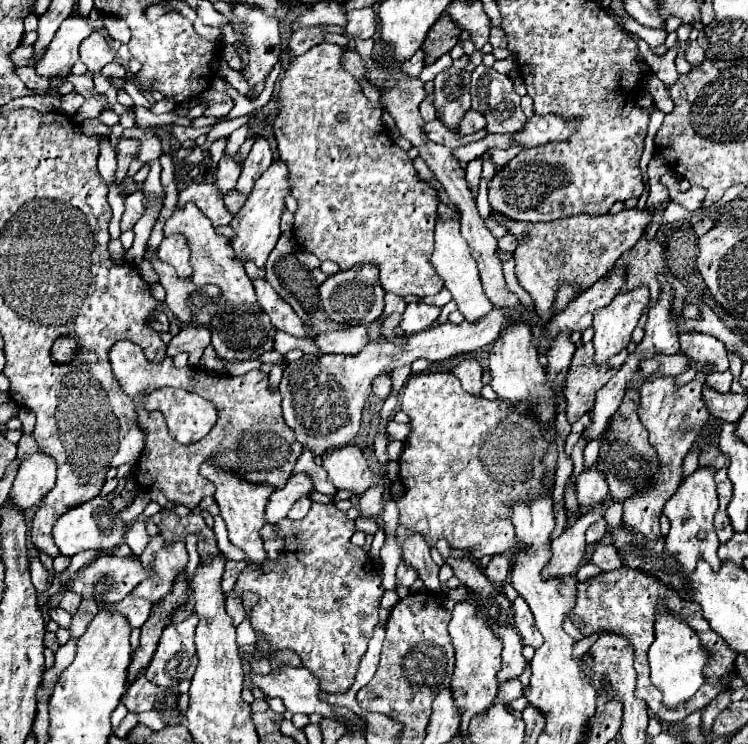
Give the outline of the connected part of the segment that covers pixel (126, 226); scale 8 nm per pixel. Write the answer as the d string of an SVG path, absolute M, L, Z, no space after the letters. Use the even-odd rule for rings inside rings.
M134 192L126 198L126 212L122 216L122 230L130 230L138 218L144 214L144 204L146 204L146 192Z

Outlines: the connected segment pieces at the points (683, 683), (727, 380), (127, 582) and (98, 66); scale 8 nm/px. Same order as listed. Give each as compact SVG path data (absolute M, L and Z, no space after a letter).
M660 604L660 612L656 614L656 640L650 646L648 660L652 670L650 680L664 694L664 704L670 708L692 698L696 690L704 684L702 668L708 662L708 652L700 646L696 632L688 624L678 620L674 614L670 614L662 604Z
M712 372L706 376L706 384L718 392L730 392L732 388L732 372Z
M104 554L98 556L96 560L92 560L88 566L80 568L72 582L70 582L70 590L76 594L82 594L84 598L94 598L96 602L120 602L124 596L128 596L144 578L152 576L152 570L142 568L140 560L136 556L130 558L120 558L120 556L112 556L112 554Z
M102 32L90 34L80 46L80 60L88 66L90 72L98 74L106 64L114 60L114 50L110 40Z

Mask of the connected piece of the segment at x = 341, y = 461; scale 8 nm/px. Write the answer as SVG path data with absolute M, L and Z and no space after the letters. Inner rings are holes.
M352 444L344 448L336 448L330 454L324 454L322 466L326 468L328 478L334 482L338 490L350 488L354 496L364 494L368 488L382 482L382 478L376 478L370 472L362 450Z

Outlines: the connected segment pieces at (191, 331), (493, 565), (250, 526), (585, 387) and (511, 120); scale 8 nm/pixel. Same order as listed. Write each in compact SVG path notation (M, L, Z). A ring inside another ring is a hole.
M186 326L178 336L166 345L166 355L174 357L180 352L188 352L188 366L198 366L204 348L210 344L210 330L204 326Z
M500 554L500 556L494 556L490 560L490 564L486 566L484 574L488 576L490 582L502 582L510 574L510 568L512 568L512 560L506 554Z
M208 460L208 462L204 462L200 466L200 474L204 478L208 478L216 486L214 498L216 498L216 502L220 506L220 516L226 522L226 528L228 528L228 534L230 534L230 542L234 546L242 548L252 562L262 564L266 560L266 552L264 552L264 542L262 542L262 538L260 538L258 532L266 524L264 508L266 508L268 496L272 494L274 488L270 484L252 484L252 482L246 482L246 480L238 478L230 468L216 466L212 460Z
M592 342L582 344L572 358L572 364L570 364L570 370L566 376L564 394L568 400L566 416L568 416L570 424L574 424L582 414L592 410L596 392L620 370L620 366L628 358L628 350L622 350L620 354L608 358L602 364L596 364L592 360L592 356L594 356Z
M480 64L472 72L470 94L472 110L488 120L488 134L512 134L512 130L524 126L526 116L520 110L520 96L514 92L508 76Z

